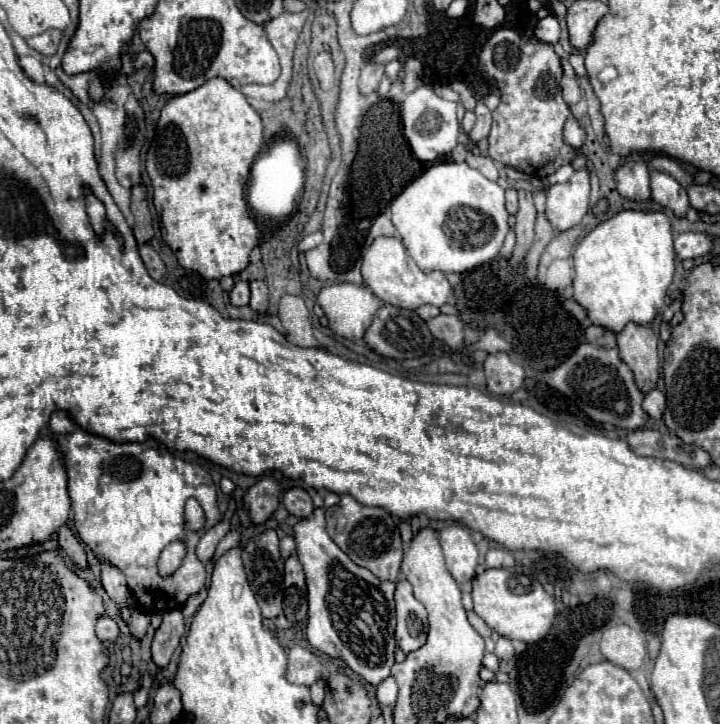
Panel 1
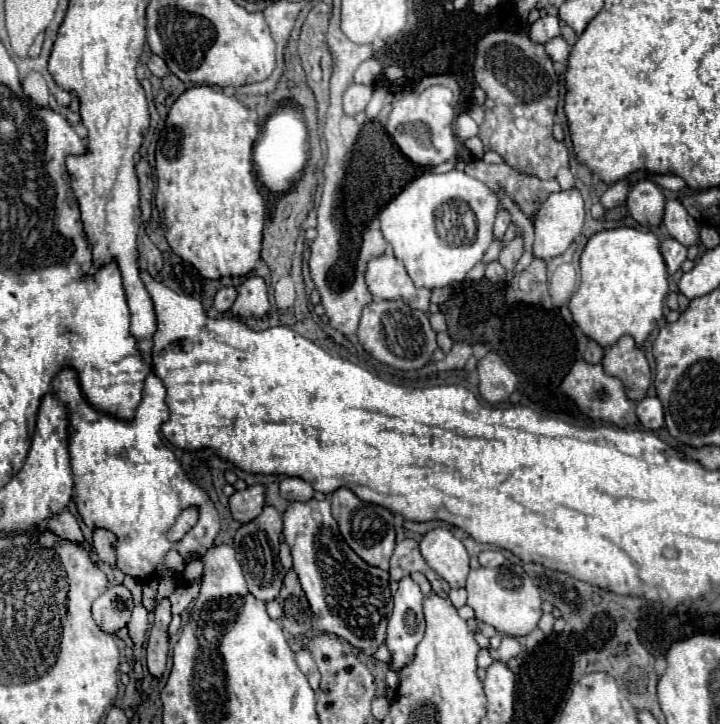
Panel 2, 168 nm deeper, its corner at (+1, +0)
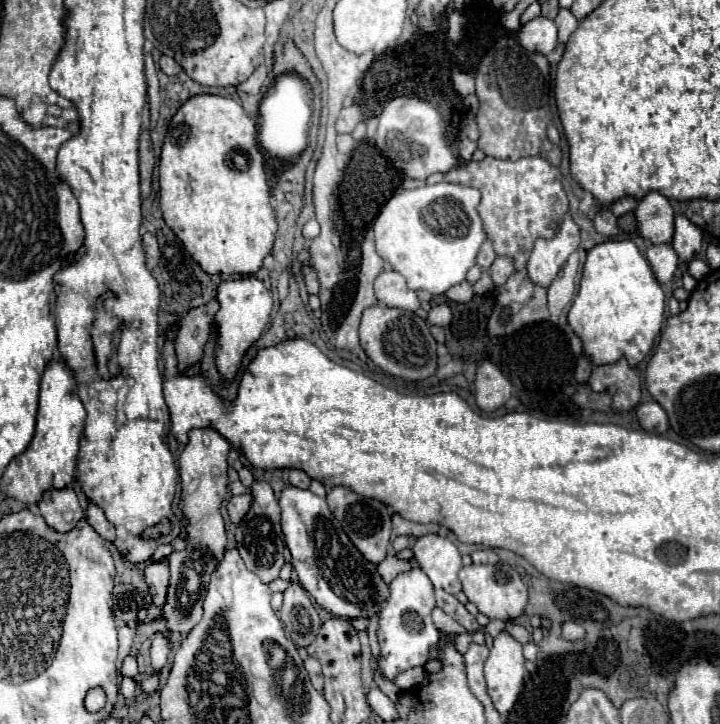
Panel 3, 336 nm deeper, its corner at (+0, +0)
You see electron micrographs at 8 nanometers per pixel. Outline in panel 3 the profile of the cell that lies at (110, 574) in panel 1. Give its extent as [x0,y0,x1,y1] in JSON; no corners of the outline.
[86,503,114,541]

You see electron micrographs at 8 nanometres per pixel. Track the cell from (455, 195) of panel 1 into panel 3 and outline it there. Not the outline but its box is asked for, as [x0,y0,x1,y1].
[374,183,486,295]

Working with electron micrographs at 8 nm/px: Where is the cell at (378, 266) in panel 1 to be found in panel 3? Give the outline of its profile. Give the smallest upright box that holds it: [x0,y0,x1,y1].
[374,269,420,311]

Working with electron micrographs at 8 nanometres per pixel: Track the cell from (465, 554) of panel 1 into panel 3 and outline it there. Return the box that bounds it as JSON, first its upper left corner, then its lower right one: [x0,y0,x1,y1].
[412,535,462,595]

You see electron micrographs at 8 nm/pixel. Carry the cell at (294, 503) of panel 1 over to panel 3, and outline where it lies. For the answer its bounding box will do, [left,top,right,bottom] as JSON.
[288,469,310,489]

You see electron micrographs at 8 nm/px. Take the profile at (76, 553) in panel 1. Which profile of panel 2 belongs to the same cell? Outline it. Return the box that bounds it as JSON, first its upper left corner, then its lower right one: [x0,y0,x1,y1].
[47,511,83,545]

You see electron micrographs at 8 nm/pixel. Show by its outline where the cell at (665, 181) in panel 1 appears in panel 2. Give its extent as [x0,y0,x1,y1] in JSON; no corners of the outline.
[663,199,699,247]

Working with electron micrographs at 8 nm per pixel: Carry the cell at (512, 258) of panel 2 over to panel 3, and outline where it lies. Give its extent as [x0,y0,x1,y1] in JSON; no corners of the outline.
[490,257,514,287]

